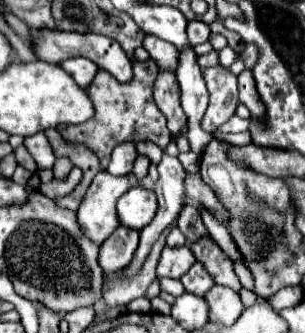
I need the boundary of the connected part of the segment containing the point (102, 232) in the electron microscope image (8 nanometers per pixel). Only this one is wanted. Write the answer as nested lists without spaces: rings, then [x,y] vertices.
[[[107,171],[99,173],[93,179],[77,211],[79,227],[91,241],[101,245],[121,225],[115,205],[117,199],[123,193],[127,193],[129,187],[131,187],[129,177],[115,177],[109,175]]]

